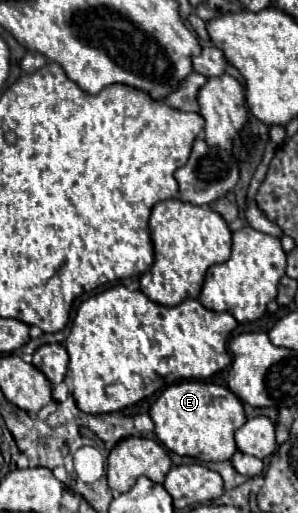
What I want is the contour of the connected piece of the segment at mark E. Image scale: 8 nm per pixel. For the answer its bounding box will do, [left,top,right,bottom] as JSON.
[150,382,246,460]

